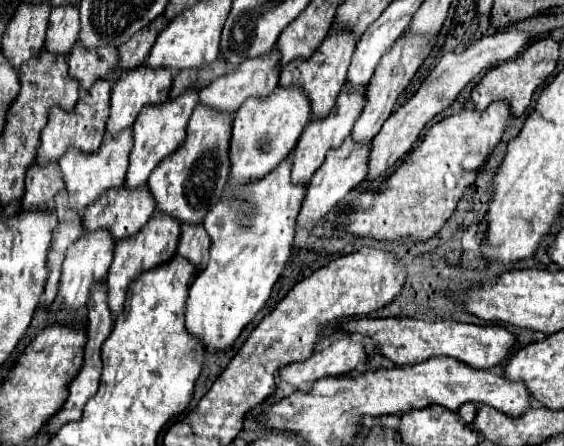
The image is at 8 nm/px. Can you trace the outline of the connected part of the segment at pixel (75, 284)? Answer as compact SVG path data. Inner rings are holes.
M110 231L84 233L80 239L76 239L68 247L66 259L64 259L64 269L62 269L62 279L60 279L60 295L64 297L64 305L68 305L72 309L86 305L88 295L90 295L90 287L96 281L106 279L108 267L112 263L112 251L114 251L114 239L112 239Z

